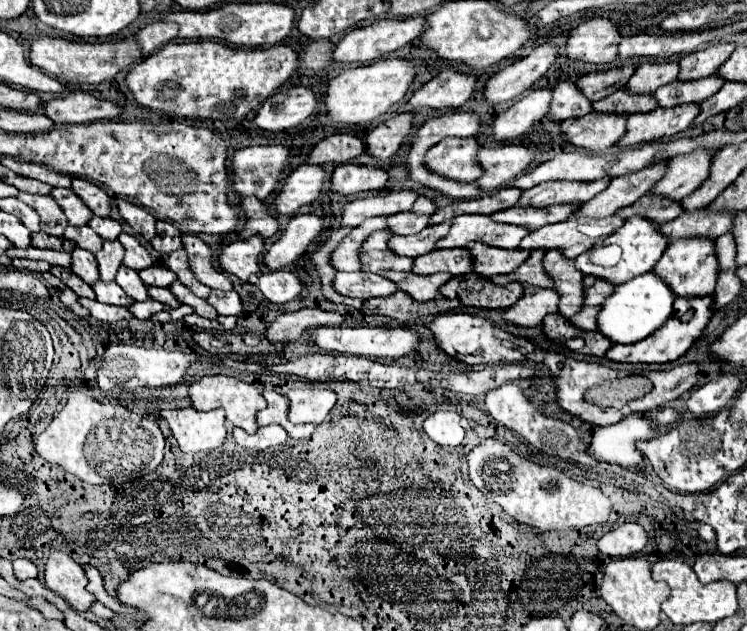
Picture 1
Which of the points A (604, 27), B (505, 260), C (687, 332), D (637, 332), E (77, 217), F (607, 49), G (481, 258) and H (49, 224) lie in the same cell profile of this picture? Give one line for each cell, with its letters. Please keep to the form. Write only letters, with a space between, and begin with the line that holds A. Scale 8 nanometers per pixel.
A F
B G
C
D
E
H

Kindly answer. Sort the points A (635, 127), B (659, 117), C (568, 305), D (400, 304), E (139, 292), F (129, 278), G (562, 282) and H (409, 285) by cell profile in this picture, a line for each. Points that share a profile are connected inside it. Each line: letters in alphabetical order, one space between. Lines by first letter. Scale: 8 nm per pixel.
A B
C G
D
E F
H

